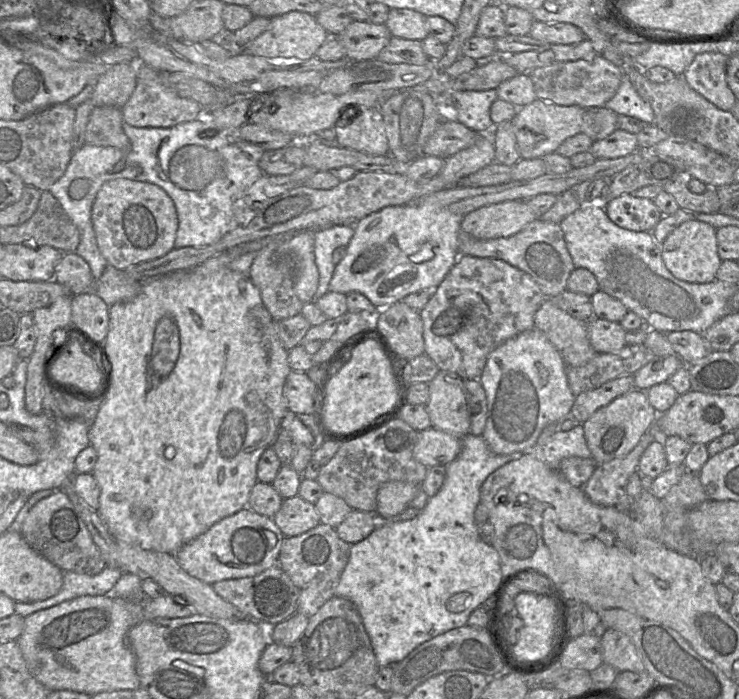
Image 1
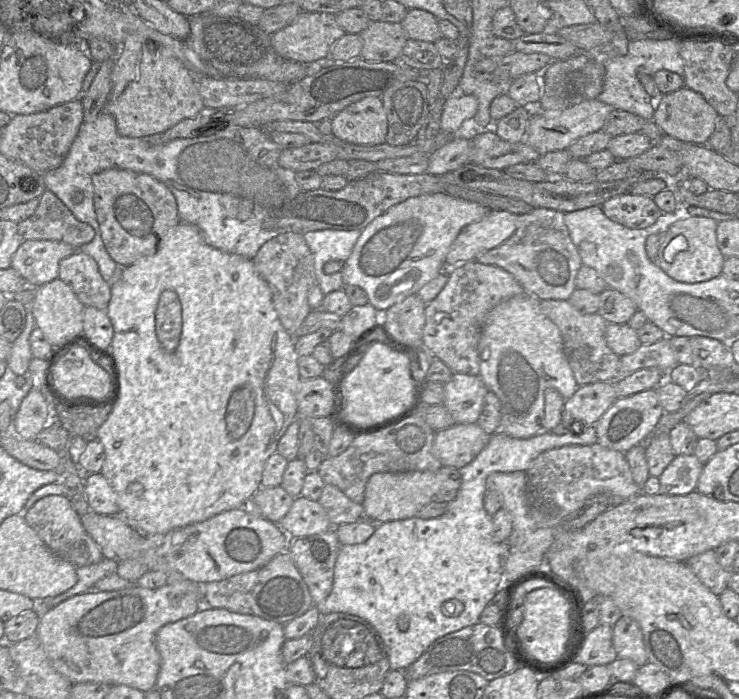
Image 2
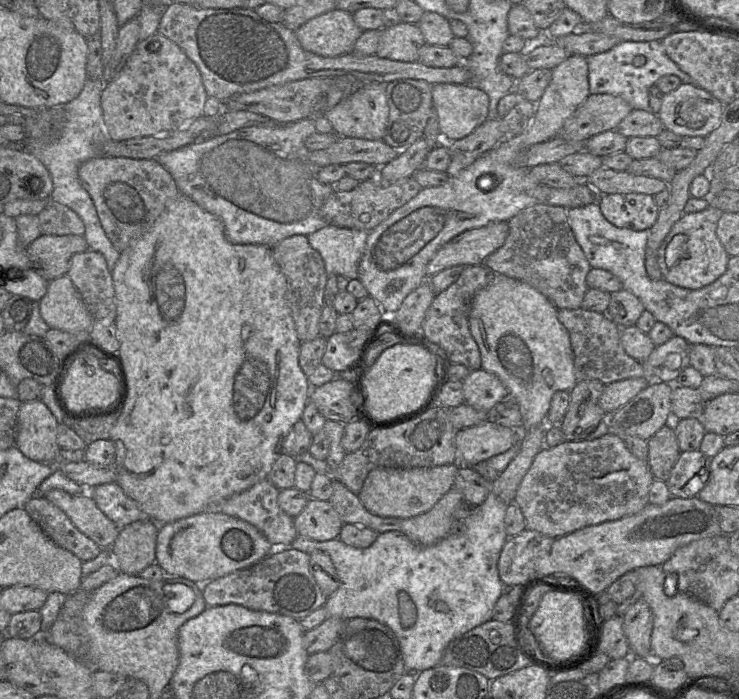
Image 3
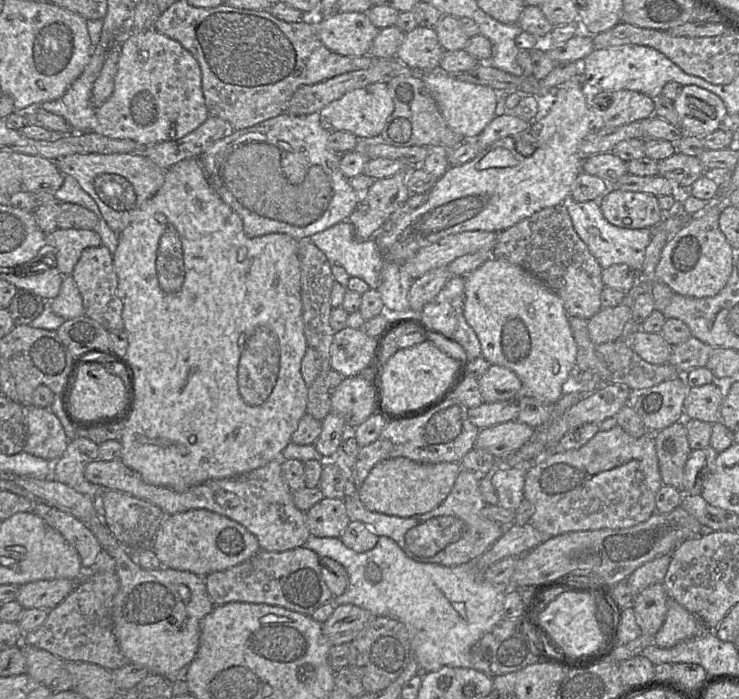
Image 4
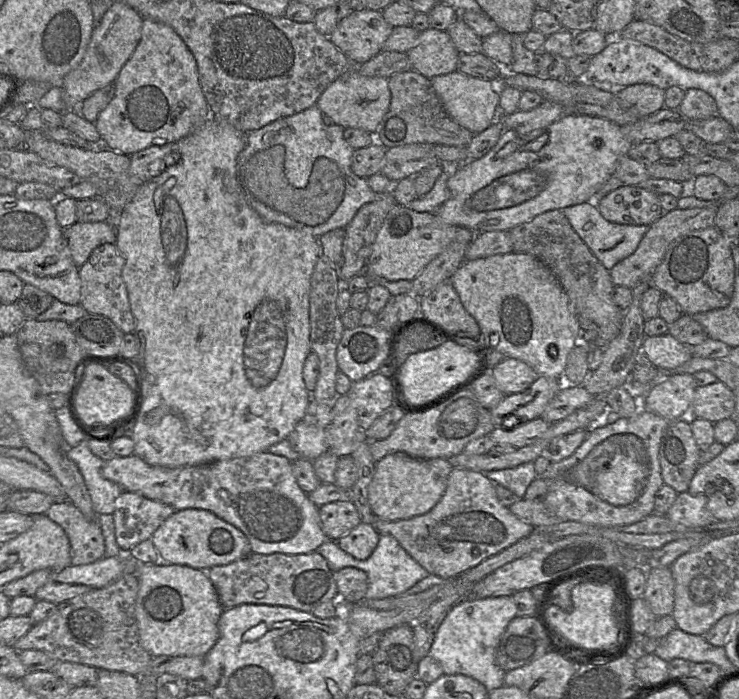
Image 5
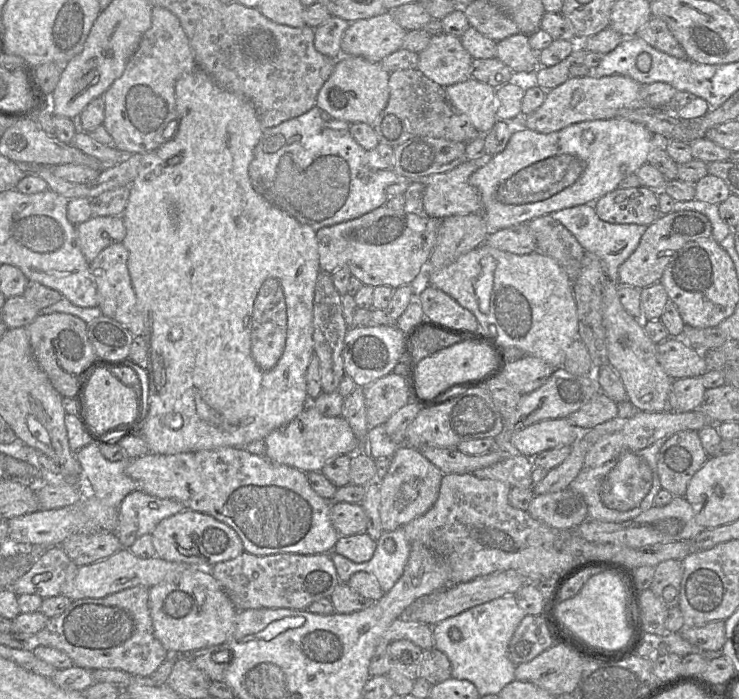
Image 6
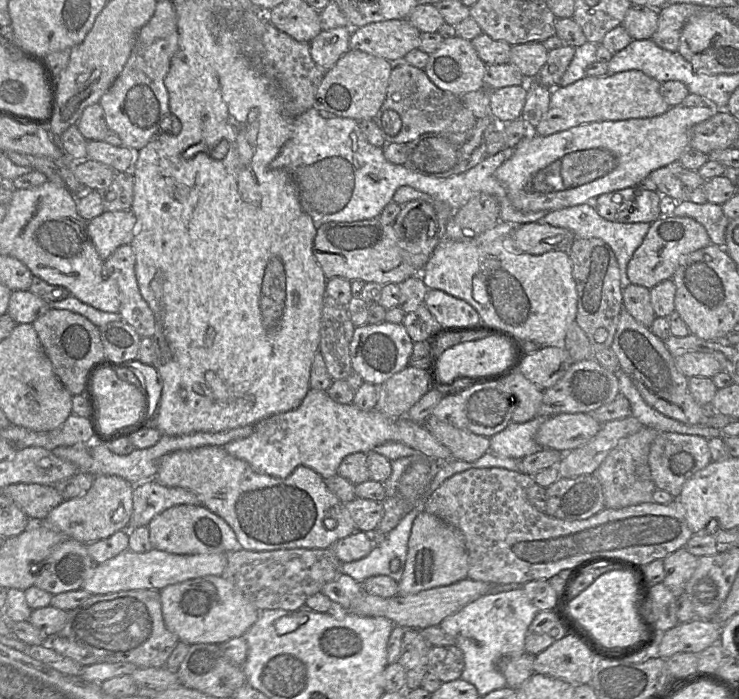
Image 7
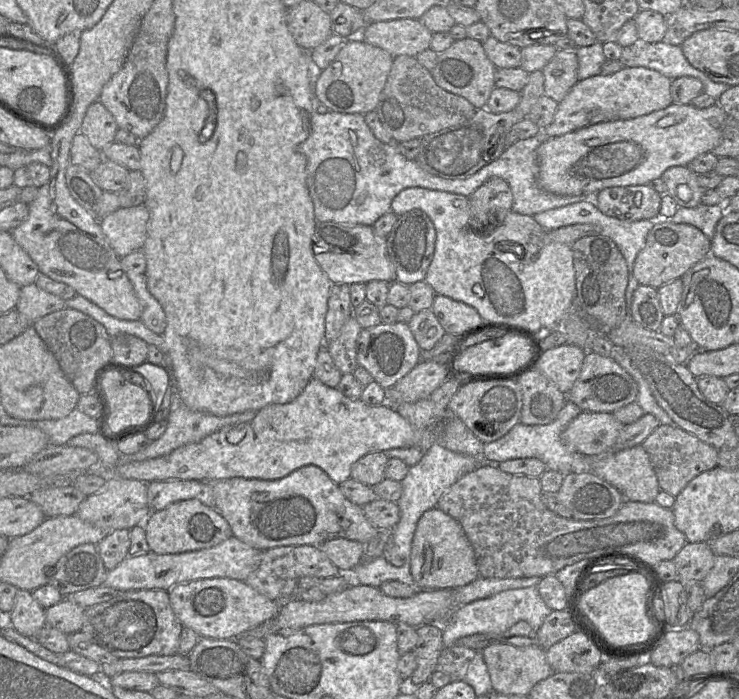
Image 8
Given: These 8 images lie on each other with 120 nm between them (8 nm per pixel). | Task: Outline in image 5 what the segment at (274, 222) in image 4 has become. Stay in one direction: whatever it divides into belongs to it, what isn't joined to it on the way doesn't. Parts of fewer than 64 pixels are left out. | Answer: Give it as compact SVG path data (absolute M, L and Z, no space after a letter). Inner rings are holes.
M313 105L297 114L279 118L258 130L246 133L245 146L239 153L236 161L236 177L250 207L267 222L280 223L293 228L301 228L310 232L317 238L328 231L337 228L344 229L353 219L359 208L366 203L374 201L378 194L371 189L367 178L359 177L352 171L352 155L355 149L346 142L343 132L344 128L339 125L334 124L328 126L324 124L322 121L322 111L317 105Z

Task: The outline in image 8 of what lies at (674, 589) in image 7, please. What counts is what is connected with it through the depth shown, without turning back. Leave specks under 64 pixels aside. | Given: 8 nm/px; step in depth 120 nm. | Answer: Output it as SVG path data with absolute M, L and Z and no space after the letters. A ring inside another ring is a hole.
M686 542L673 559L679 574L679 581L685 583L696 580L702 581L712 569L715 553L708 543Z

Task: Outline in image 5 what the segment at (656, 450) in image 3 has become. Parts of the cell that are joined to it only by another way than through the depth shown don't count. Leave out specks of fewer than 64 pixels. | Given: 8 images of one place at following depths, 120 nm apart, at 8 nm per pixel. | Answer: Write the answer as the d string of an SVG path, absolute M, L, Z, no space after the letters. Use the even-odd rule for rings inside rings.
M690 417L670 423L660 444L659 460L664 484L676 492L688 491L699 467L700 449L690 425Z

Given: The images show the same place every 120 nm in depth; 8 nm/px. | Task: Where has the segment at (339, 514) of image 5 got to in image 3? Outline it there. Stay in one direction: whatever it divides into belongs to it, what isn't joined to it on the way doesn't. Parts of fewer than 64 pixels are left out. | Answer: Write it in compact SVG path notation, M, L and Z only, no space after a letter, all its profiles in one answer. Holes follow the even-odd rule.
M310 498L299 515L294 517L298 537L327 541L339 537L343 522L329 501Z

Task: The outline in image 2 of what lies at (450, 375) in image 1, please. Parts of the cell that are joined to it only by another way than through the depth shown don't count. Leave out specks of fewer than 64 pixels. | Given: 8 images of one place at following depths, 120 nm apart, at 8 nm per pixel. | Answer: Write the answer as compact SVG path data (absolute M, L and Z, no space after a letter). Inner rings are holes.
M453 373L451 379L444 384L443 405L452 415L455 424L476 423L483 407L484 397L489 389L479 375Z

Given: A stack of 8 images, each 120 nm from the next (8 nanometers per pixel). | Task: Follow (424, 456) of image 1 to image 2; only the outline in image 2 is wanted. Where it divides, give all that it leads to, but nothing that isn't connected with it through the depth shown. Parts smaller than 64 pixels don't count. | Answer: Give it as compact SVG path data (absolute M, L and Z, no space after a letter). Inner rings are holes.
M477 423L454 424L436 431L432 453L442 466L460 469L481 452L490 437Z

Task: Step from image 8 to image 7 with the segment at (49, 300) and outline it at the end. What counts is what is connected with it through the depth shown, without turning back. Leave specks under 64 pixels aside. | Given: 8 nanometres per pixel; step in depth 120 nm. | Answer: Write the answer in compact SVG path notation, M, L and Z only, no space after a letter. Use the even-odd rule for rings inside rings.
M29 290L12 291L7 314L17 324L33 323L50 309L50 303Z

